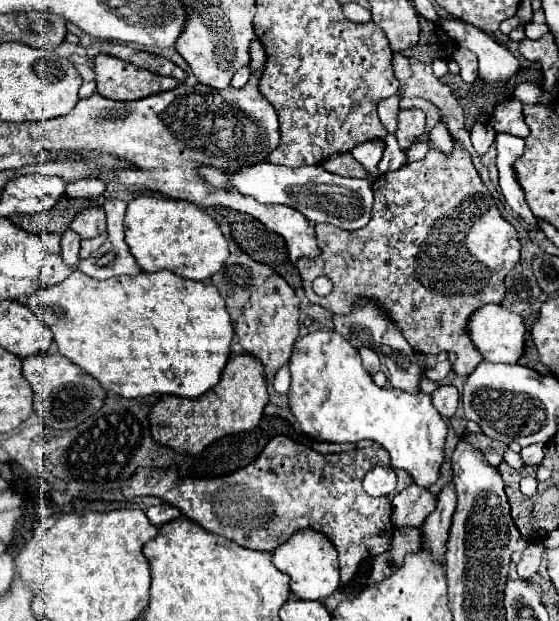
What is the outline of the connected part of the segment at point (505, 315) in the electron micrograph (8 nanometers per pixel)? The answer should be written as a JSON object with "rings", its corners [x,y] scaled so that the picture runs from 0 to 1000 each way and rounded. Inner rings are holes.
{"rings":[[[871,488],[868,494],[857,494],[846,501],[846,510],[839,510],[835,523],[835,539],[853,559],[853,565],[864,572],[864,581],[878,585],[925,585],[925,578],[936,568],[936,552],[939,552],[939,523],[936,514],[900,491]]]}

